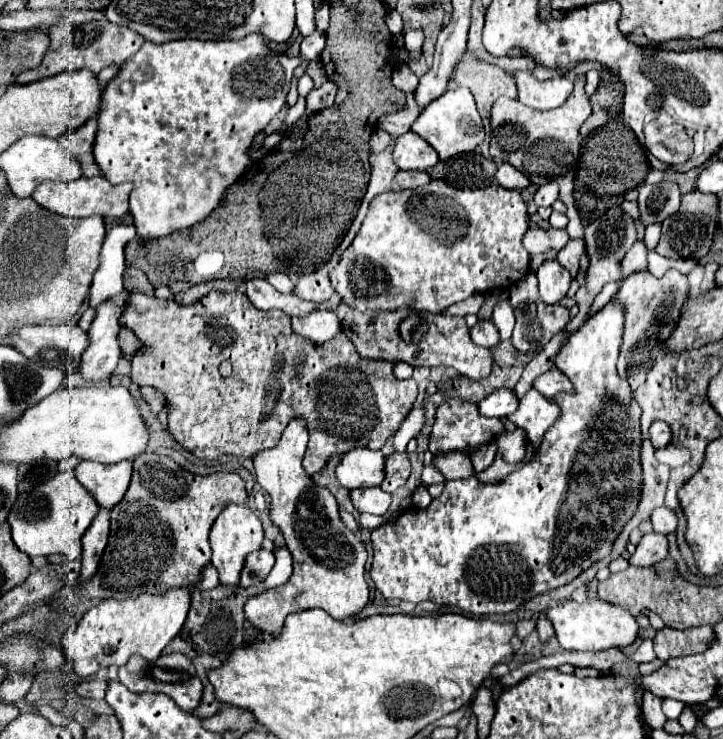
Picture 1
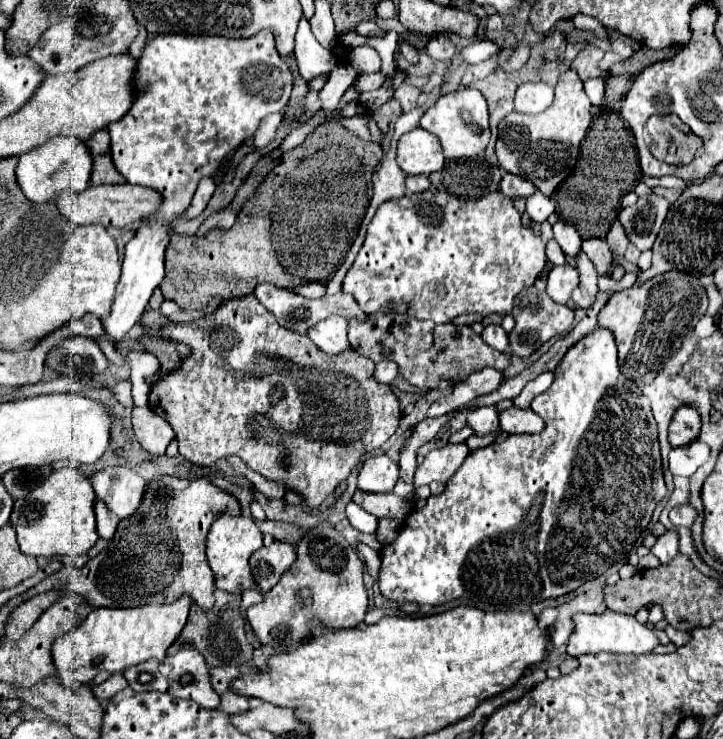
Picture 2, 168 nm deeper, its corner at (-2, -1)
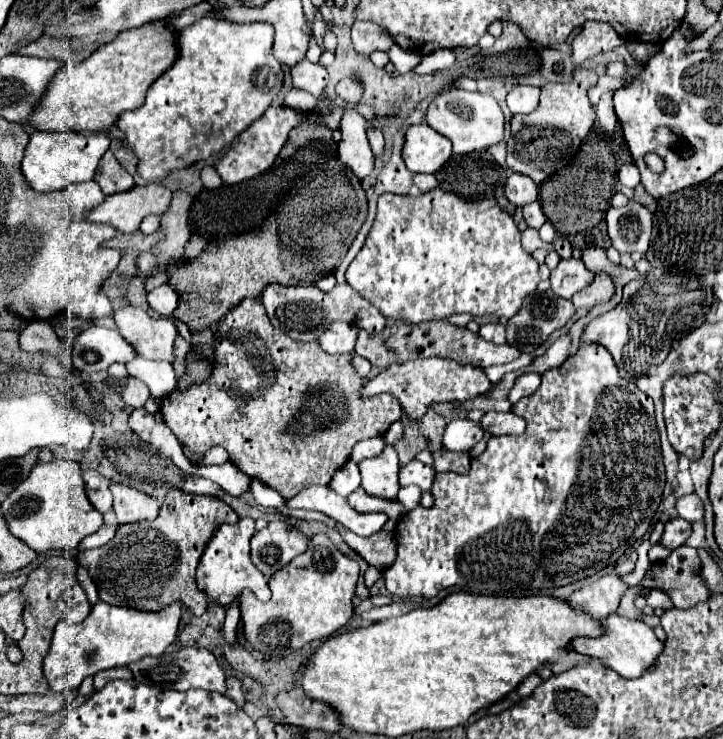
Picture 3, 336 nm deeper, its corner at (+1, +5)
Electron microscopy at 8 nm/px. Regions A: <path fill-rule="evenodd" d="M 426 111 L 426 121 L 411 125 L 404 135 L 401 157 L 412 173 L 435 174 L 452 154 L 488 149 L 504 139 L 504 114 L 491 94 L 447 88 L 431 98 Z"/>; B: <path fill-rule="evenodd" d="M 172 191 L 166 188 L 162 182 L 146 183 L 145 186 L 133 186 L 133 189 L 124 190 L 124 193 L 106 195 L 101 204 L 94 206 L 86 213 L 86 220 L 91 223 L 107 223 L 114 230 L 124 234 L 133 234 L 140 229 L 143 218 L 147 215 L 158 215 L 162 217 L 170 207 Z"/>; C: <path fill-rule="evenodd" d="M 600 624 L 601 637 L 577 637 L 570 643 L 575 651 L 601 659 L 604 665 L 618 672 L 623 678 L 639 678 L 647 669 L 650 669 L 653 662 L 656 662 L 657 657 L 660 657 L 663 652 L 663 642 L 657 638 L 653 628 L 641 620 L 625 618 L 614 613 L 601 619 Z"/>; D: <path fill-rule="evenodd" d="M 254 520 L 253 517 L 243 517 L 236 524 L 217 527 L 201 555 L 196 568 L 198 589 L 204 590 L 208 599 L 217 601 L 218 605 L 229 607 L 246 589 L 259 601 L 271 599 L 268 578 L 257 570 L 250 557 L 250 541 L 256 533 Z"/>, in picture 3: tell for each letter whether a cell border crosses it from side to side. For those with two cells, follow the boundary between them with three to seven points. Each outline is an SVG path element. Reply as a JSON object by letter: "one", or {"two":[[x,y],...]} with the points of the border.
{"A":{"two":[[425,121],[450,142],[452,153]]},"B":"one","C":"one","D":"one"}

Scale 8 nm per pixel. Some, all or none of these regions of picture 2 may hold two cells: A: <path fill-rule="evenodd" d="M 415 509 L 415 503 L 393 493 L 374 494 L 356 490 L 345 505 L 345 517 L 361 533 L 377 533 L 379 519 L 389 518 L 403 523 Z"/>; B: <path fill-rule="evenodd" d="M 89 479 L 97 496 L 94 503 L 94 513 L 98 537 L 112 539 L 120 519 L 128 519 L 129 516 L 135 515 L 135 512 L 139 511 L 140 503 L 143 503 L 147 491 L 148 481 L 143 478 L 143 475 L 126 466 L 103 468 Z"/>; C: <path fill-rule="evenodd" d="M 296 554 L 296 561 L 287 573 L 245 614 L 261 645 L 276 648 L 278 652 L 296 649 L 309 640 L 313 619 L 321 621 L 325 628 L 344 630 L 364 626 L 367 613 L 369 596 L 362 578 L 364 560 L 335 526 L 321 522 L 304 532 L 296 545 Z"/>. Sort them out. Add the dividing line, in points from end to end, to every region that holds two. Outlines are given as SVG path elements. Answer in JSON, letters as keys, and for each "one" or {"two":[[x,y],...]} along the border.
{"A":{"two":[[351,501],[353,500],[378,519]]},"B":{"two":[[97,497],[108,507],[120,518]]},"C":"one"}

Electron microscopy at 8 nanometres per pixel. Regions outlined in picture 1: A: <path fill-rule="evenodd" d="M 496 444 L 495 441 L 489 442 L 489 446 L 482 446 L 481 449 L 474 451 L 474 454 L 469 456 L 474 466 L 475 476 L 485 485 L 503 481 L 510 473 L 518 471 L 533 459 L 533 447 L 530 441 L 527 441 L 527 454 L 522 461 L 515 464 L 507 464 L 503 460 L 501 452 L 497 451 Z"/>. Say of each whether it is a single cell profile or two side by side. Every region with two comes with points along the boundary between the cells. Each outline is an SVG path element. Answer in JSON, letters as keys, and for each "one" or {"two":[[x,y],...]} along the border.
{"A":{"two":[[497,451],[492,463],[476,473]]}}

